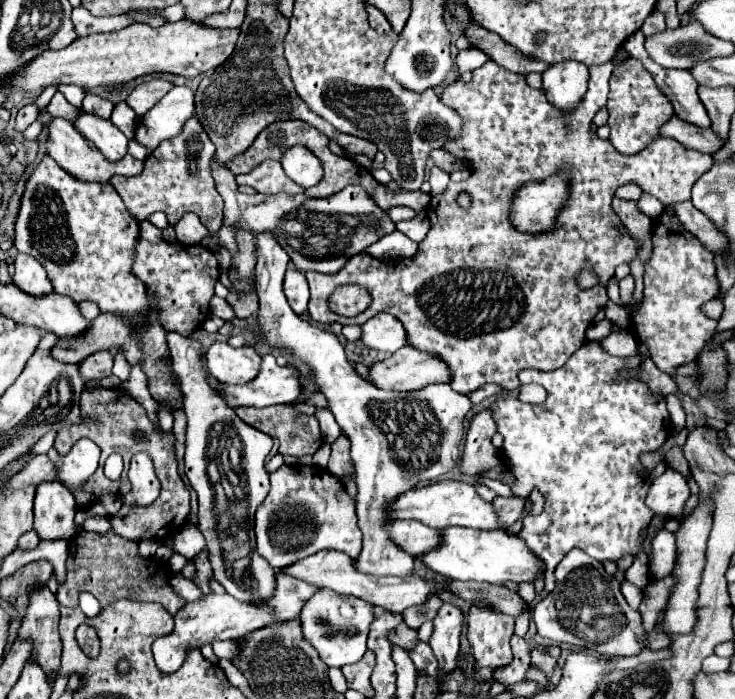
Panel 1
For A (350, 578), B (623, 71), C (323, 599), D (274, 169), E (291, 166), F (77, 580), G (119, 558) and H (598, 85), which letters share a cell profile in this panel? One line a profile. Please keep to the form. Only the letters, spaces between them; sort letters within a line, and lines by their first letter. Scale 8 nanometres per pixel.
A
B
C
D
E
F G
H

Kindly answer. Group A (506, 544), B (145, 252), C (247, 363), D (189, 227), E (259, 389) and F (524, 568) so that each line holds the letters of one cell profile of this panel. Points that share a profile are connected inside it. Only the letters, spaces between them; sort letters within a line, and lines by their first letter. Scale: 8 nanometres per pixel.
A F
B
C
D
E

